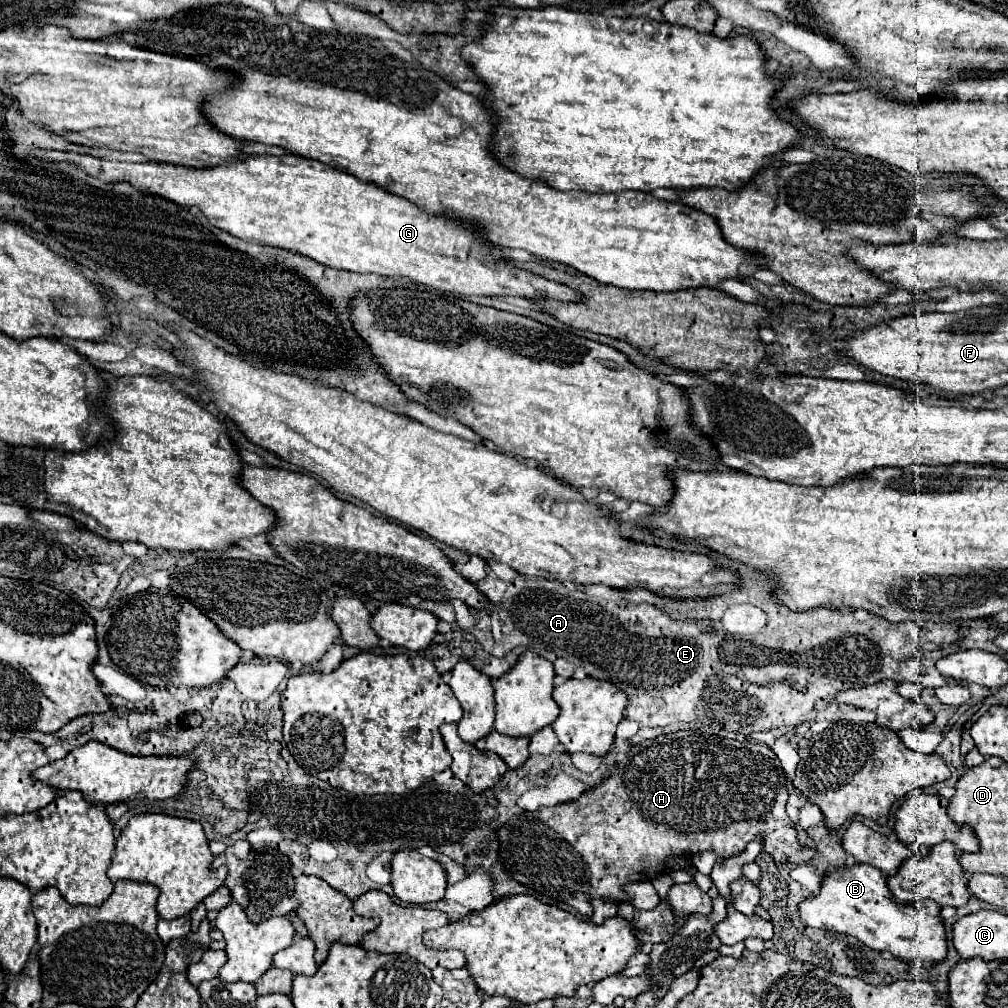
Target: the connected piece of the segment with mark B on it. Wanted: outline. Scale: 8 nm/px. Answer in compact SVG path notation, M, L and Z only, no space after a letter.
M856 863L852 867L840 867L832 869L824 875L822 889L816 897L804 899L798 903L798 915L800 919L818 929L844 933L858 937L874 951L890 951L896 959L916 959L916 961L942 961L946 957L946 933L940 917L940 905L934 901L926 903L900 903L894 899L894 895L886 887L886 877L880 869L864 863Z

